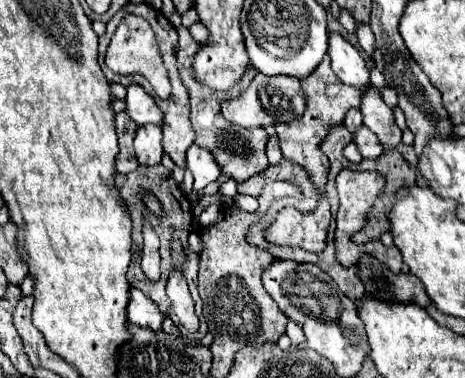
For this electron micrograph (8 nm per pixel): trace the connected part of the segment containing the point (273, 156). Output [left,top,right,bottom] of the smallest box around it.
[268,135,284,165]

